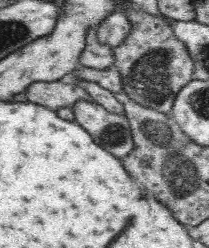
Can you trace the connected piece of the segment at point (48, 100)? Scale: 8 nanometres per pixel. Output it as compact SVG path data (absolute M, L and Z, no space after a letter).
M68 80L32 82L25 91L29 102L40 104L54 111L57 107L70 108L79 99L92 100L81 87L76 87Z

